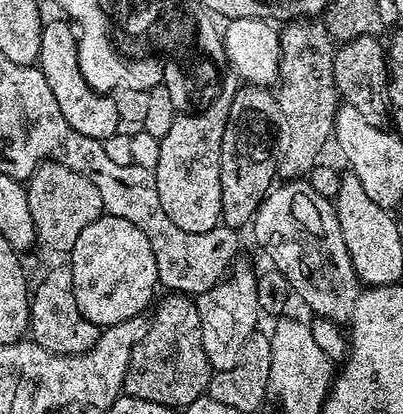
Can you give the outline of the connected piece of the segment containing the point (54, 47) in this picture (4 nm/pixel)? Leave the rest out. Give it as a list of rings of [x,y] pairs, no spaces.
[[[49,18],[42,29],[38,60],[40,72],[46,77],[46,85],[50,85],[50,90],[58,101],[58,109],[62,109],[62,117],[66,117],[68,124],[86,137],[103,141],[121,130],[118,105],[114,105],[112,95],[99,95],[94,89],[90,89],[90,85],[86,85],[82,69],[78,69],[77,32],[67,18],[59,18]]]

